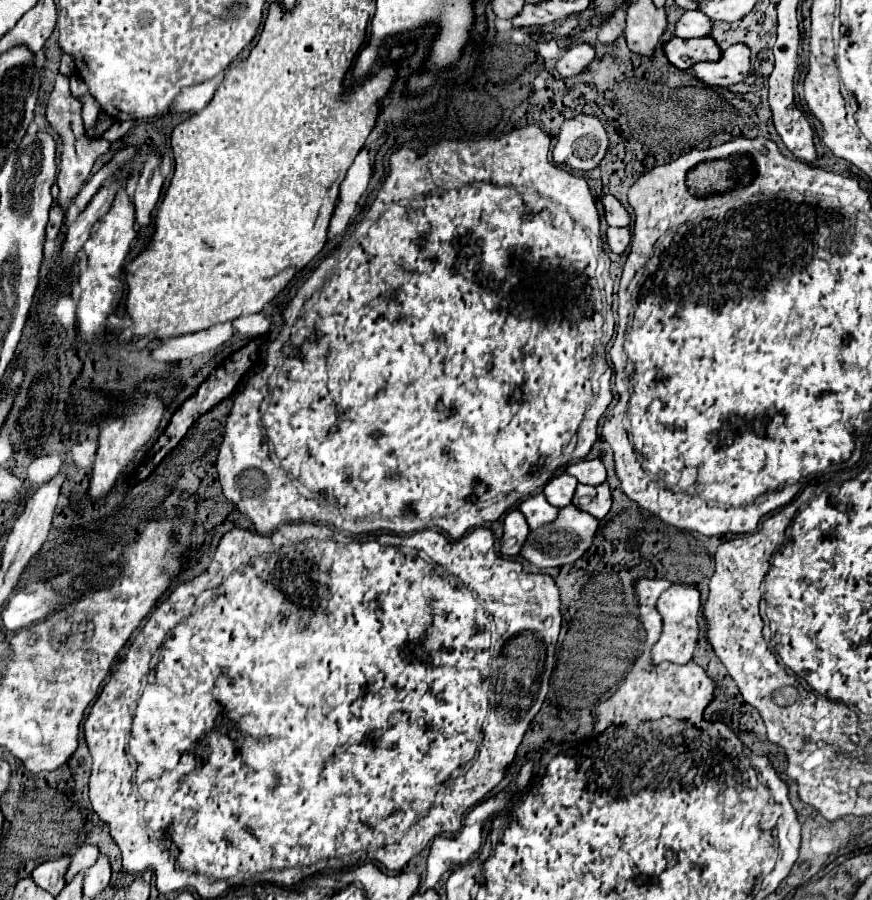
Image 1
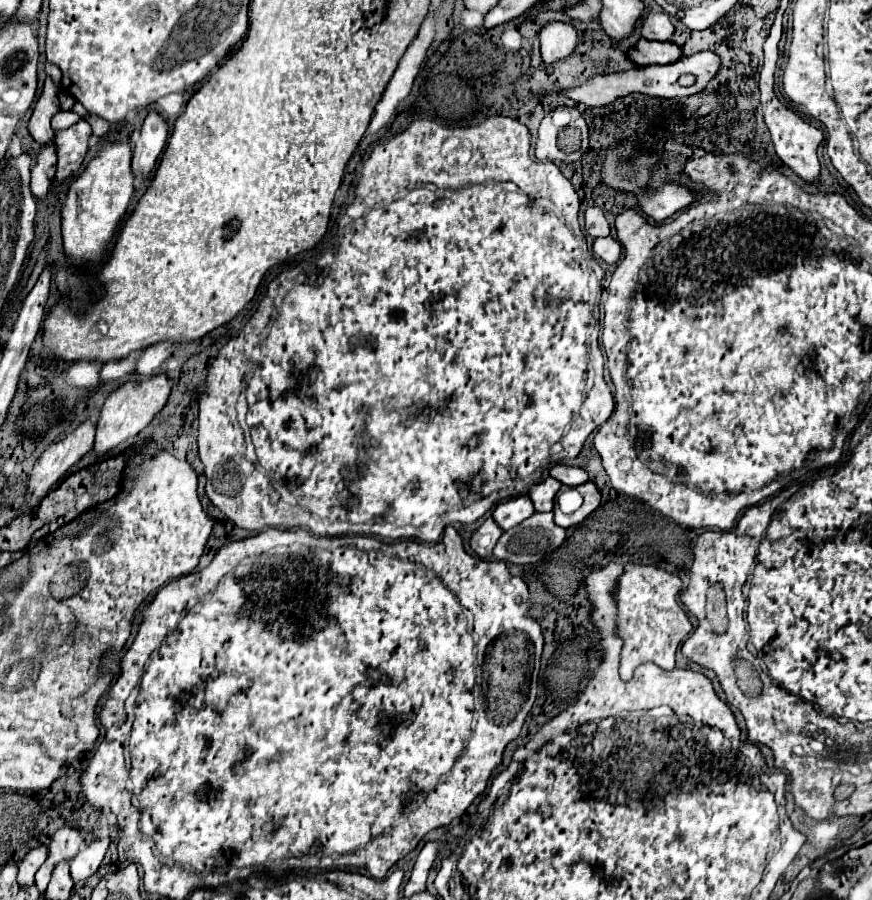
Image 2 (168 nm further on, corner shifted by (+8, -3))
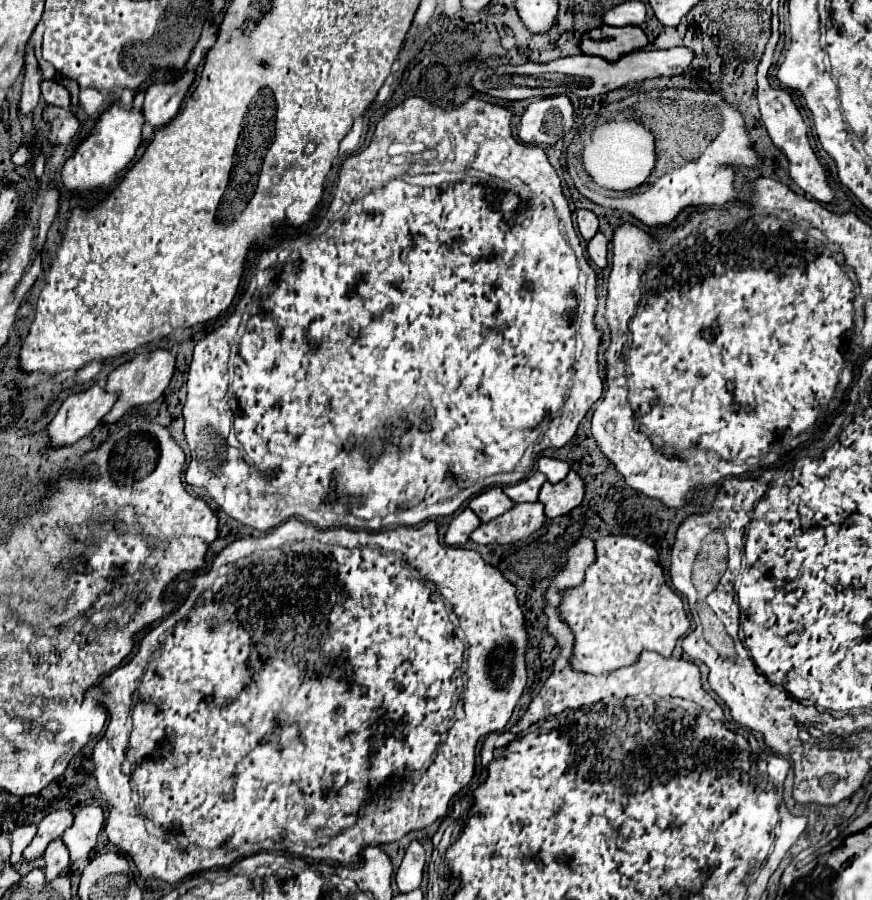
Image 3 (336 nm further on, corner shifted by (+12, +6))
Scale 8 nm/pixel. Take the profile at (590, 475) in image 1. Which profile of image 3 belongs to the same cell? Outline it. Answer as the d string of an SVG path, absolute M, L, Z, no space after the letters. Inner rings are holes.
M542 456L542 458L538 460L538 470L546 476L548 482L556 484L556 482L560 482L562 478L566 478L566 474L570 472L570 466L568 466L566 462L562 462L562 460Z

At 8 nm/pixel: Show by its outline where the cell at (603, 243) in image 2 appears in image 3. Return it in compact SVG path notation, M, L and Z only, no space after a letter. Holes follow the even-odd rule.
M598 232L588 244L586 244L586 252L588 252L588 258L590 258L590 262L594 262L598 268L606 268L606 264L608 264L608 260L606 260L606 256L608 256L608 242L606 242L606 238L604 238L604 234L602 232Z

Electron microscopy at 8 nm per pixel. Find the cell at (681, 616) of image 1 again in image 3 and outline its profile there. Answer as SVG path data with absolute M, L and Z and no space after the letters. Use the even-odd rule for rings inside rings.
M614 534L594 540L594 548L596 560L592 566L586 568L584 582L576 588L564 590L562 602L558 606L560 620L566 622L574 634L574 650L570 658L572 670L590 674L612 672L616 668L630 666L632 662L636 662L644 650L654 650L668 658L676 646L676 640L688 632L690 620L686 616L682 598L666 584L656 548L632 536Z

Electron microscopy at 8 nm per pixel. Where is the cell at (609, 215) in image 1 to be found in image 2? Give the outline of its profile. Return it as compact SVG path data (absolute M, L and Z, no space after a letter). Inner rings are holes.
M588 207L586 209L586 231L594 239L610 235L610 225L604 217L604 209L600 209L600 207Z

